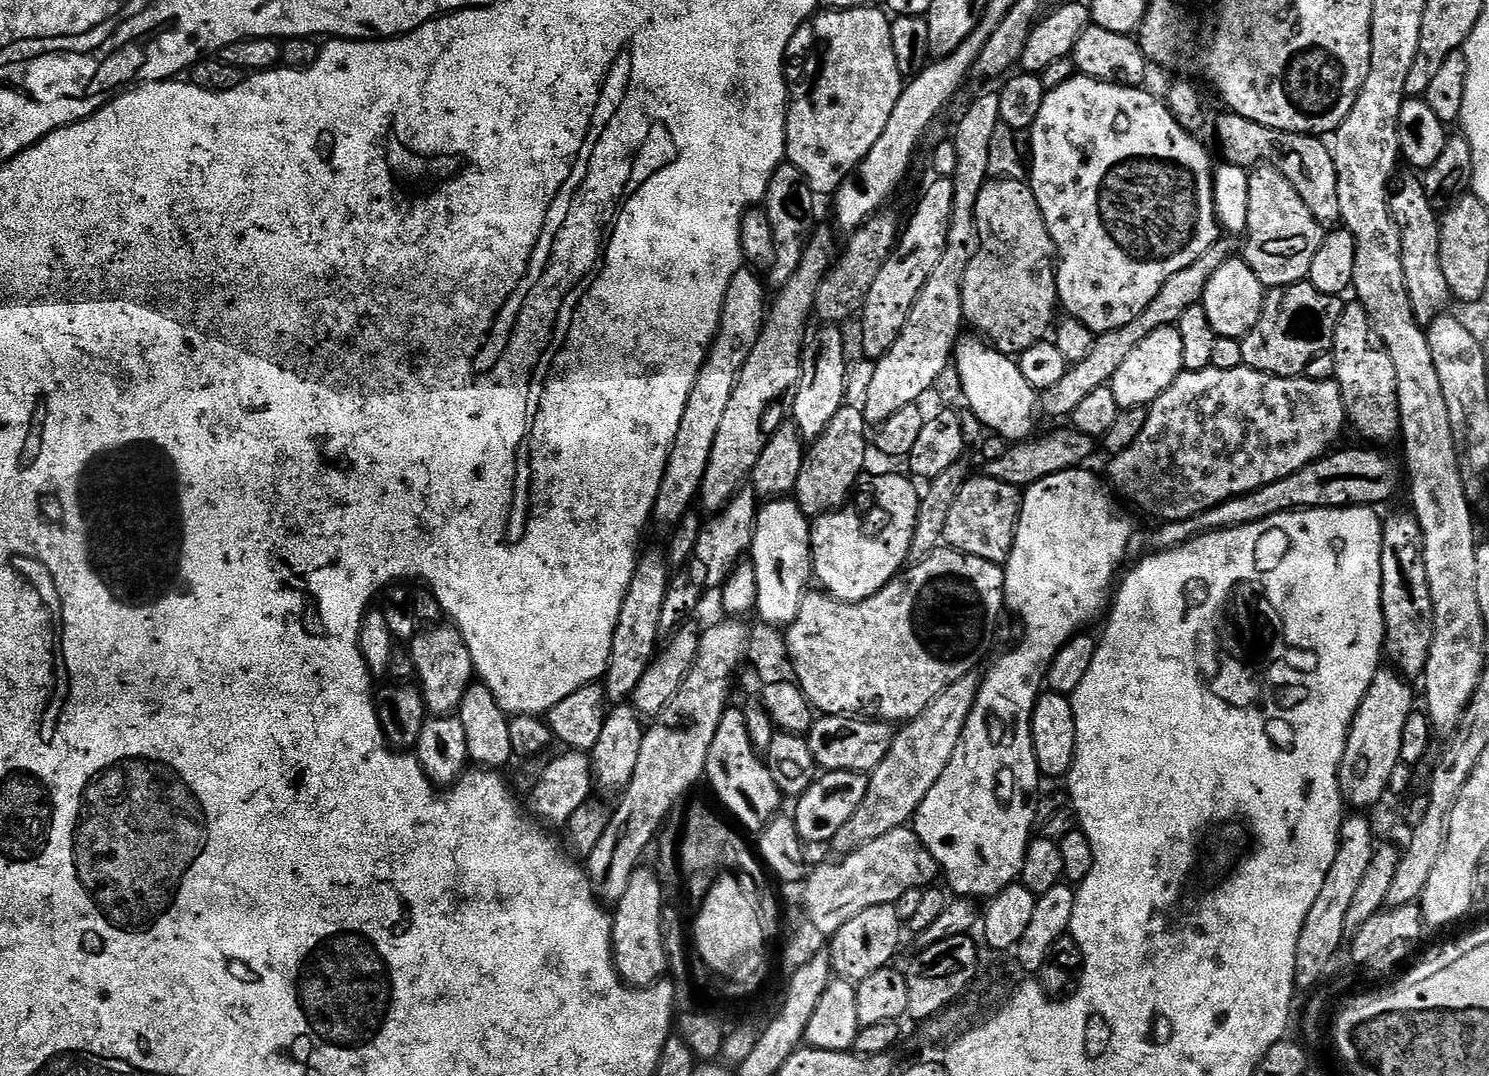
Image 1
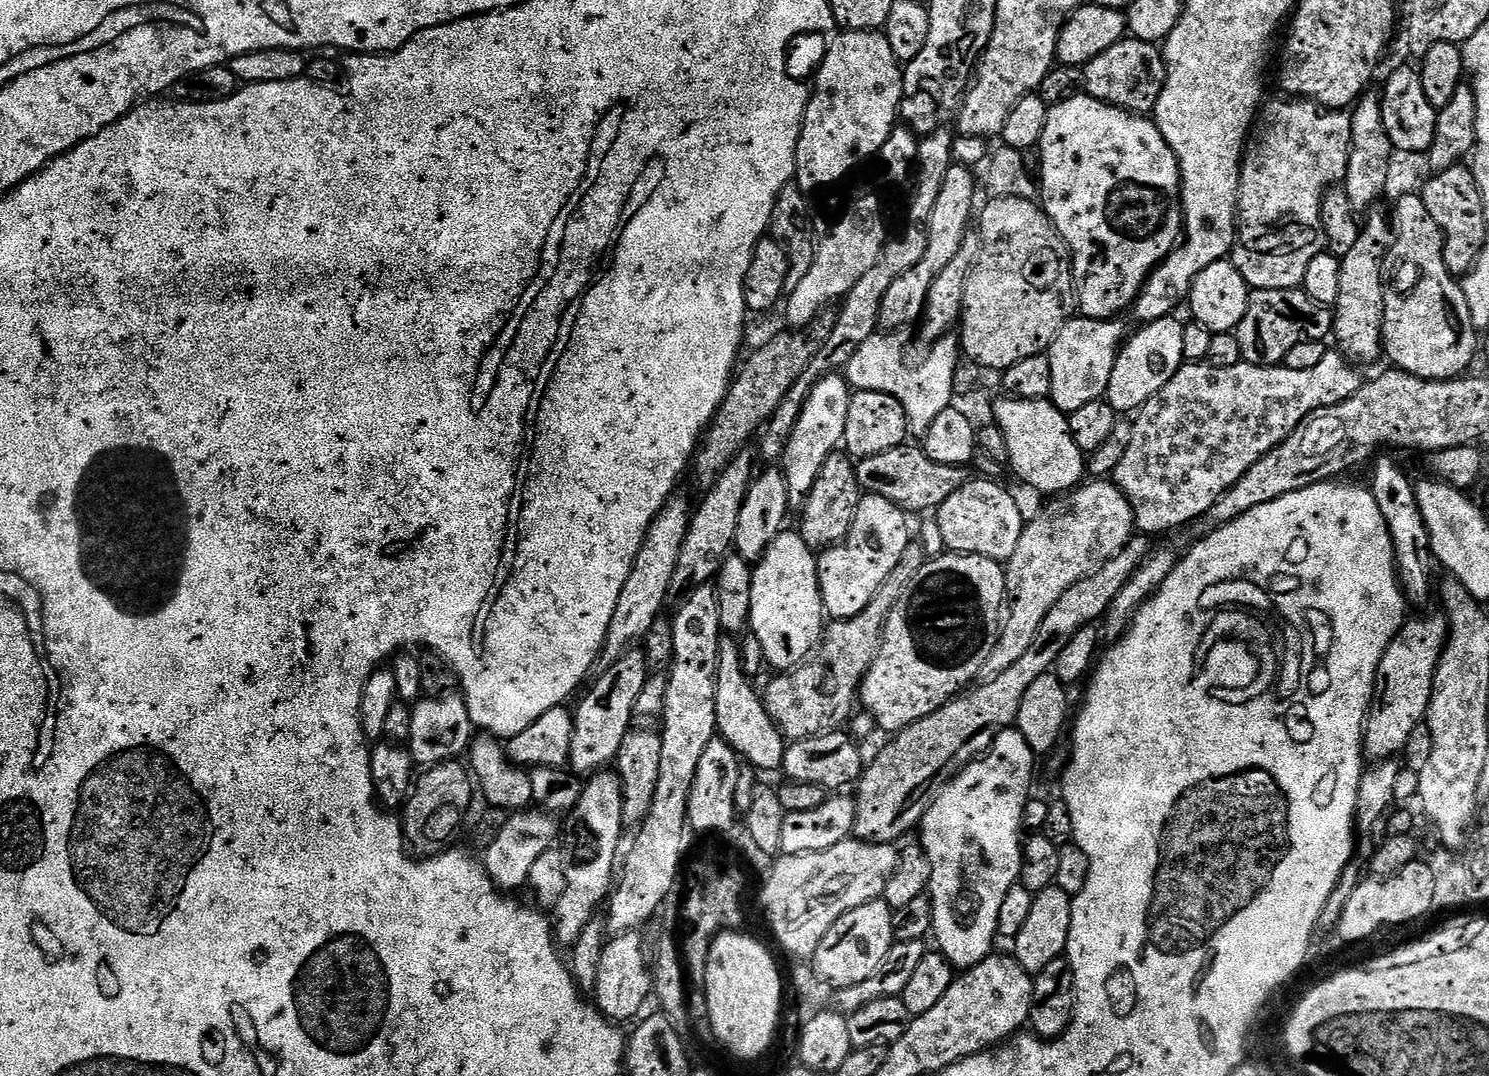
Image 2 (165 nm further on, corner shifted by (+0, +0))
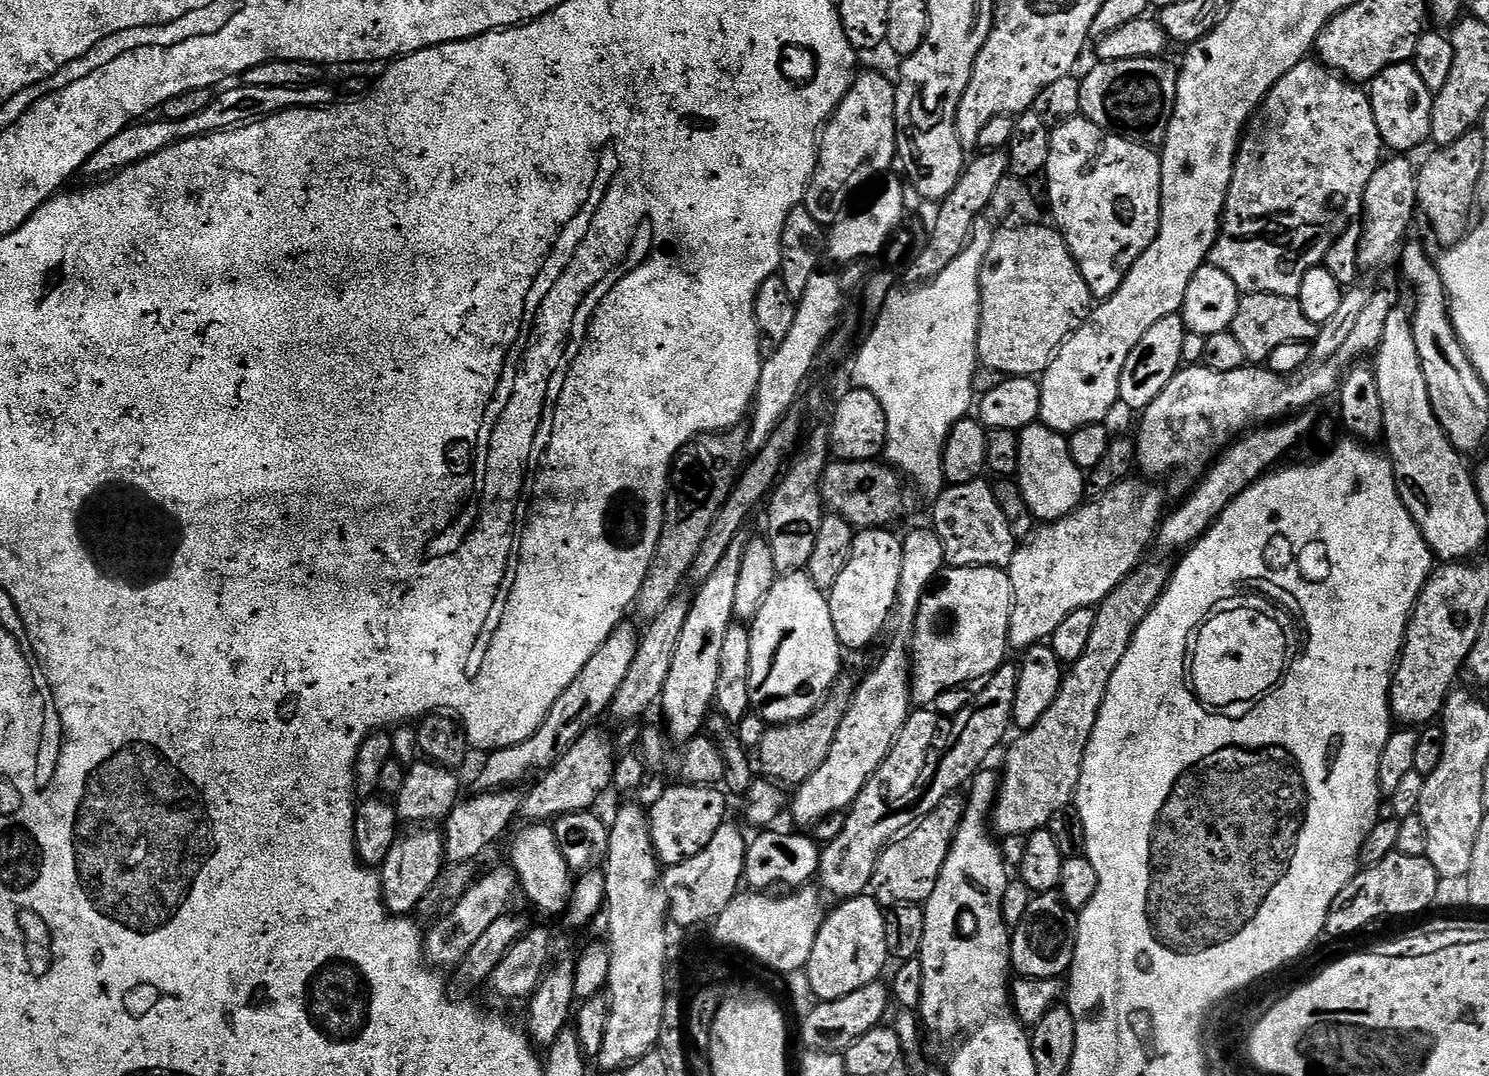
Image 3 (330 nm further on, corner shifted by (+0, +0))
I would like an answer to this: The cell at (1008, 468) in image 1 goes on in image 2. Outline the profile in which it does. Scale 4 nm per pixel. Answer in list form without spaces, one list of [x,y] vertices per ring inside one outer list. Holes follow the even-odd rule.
[[[911,443],[899,444],[894,450],[886,450],[886,454],[874,454],[874,458],[866,458],[856,464],[856,477],[861,489],[869,496],[881,496],[894,502],[905,513],[928,512],[938,509],[950,494],[962,490],[970,479],[969,469],[958,466],[942,466],[942,462],[934,462],[924,453],[923,447],[911,448]]]

